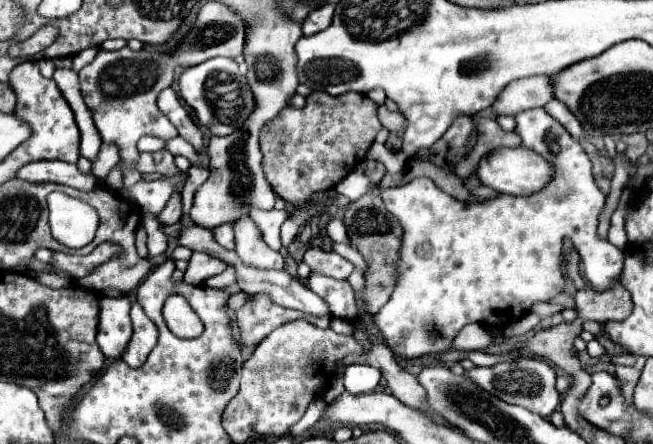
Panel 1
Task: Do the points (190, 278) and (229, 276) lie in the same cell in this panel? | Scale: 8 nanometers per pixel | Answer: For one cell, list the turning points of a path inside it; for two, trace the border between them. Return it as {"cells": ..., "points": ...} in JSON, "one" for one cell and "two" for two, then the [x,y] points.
{"cells":"two","points":[[207,283],[209,278],[212,278],[217,274],[222,274],[228,268],[228,266]]}

